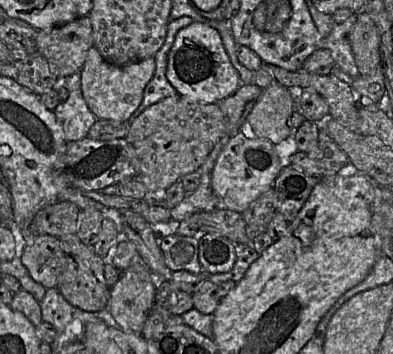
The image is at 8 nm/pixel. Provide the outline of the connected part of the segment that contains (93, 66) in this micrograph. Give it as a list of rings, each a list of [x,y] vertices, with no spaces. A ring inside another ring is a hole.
[[[95,46],[91,47],[80,71],[82,94],[89,109],[97,119],[126,123],[140,106],[144,89],[152,79],[155,69],[154,57],[118,66],[106,61]]]

